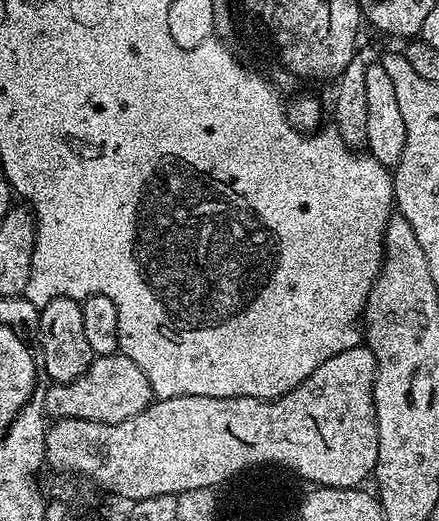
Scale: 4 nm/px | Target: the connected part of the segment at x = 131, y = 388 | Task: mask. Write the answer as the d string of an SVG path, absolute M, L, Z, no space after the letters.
M117 353L93 358L86 373L74 381L49 386L44 392L44 410L56 419L117 423L142 413L153 399L152 386L146 373L142 373L142 369L138 369L130 357Z

